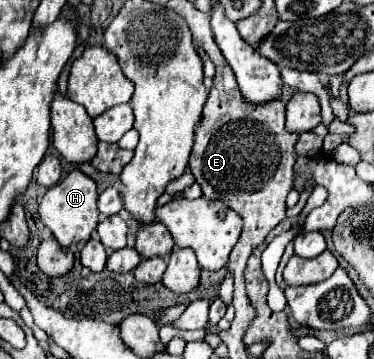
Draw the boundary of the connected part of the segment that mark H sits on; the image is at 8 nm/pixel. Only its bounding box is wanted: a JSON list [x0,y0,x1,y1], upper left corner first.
[39,169,99,247]

